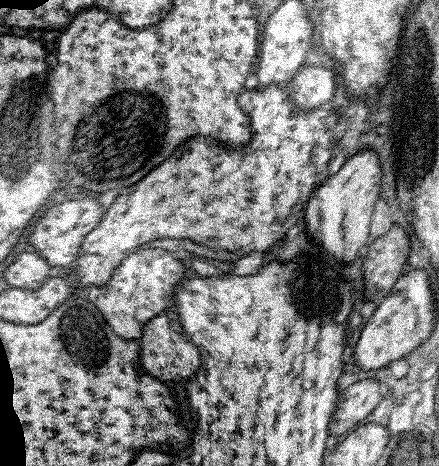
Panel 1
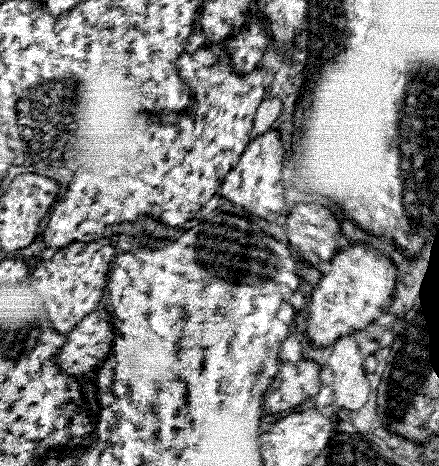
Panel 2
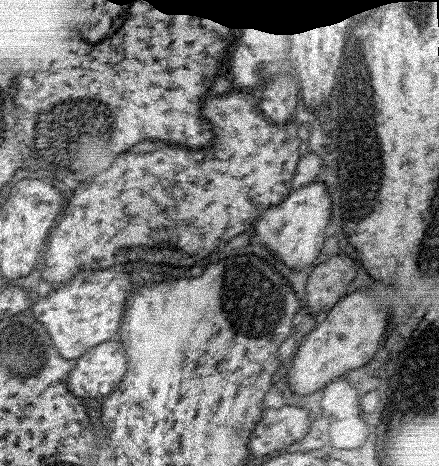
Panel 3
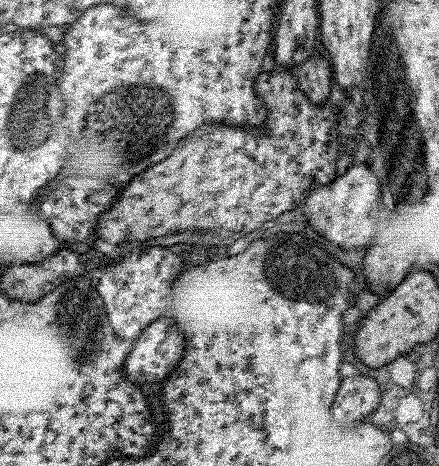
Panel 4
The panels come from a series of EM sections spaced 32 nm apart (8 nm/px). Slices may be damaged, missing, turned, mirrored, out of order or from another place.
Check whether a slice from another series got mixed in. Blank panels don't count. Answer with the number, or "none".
none

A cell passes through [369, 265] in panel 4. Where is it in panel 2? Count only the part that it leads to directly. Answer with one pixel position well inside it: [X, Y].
[310, 234]

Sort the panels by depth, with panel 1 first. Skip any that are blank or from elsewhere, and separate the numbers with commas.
1, 4, 3, 2

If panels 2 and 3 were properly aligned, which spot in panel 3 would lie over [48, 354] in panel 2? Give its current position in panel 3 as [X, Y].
[56, 376]

